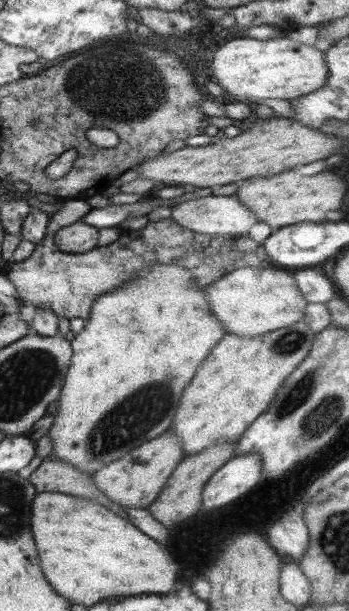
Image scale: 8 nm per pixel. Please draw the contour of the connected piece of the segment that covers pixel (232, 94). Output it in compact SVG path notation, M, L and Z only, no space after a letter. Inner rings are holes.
M288 36L270 40L237 37L226 42L210 57L210 76L218 80L228 99L251 102L253 99L291 100L320 89L328 79L324 52L313 45L294 41Z

